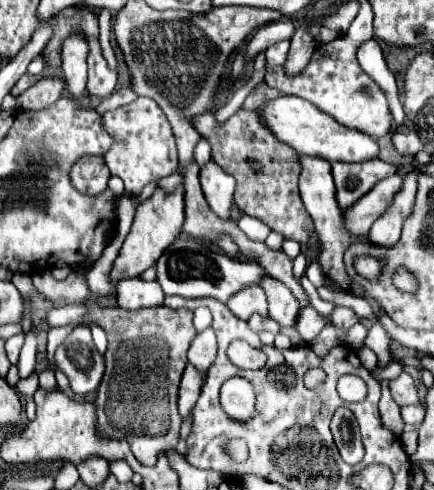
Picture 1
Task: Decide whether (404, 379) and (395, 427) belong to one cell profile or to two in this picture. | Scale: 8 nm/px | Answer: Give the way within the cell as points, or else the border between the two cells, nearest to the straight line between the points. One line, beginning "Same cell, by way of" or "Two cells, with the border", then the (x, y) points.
Two cells, with the border (389, 380), (389, 388), (391, 391), (392, 399), (394, 399), (394, 401), (399, 406), (401, 406)

